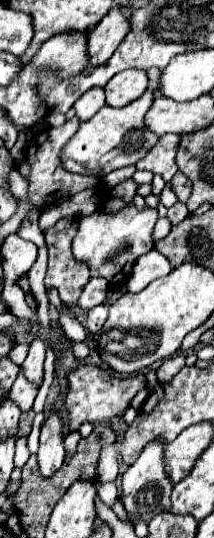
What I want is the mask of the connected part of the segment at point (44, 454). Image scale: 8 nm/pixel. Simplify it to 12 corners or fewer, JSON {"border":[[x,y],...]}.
{"border":[[52,411],[40,431],[38,467],[50,477],[64,461],[64,423]]}

